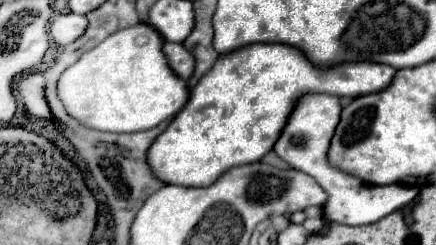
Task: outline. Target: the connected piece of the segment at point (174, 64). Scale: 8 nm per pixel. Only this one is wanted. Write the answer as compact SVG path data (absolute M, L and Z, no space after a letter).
M164 43L164 55L168 59L170 69L184 81L188 81L194 73L194 57L182 43Z

